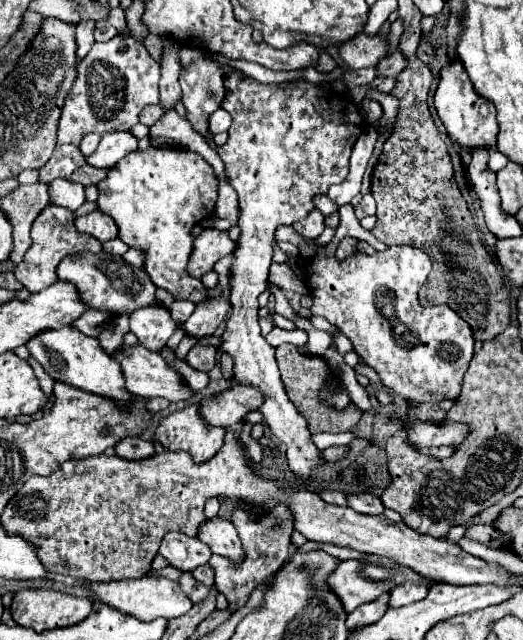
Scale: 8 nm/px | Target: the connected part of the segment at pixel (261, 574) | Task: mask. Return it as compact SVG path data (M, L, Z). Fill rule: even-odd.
M284 505L274 507L270 513L262 515L260 519L254 519L248 509L240 507L240 509L234 511L234 525L238 529L238 535L240 535L244 551L246 551L246 559L242 561L242 565L234 567L226 557L220 557L220 555L212 555L212 559L208 563L214 569L214 577L216 577L214 585L216 585L216 589L220 593L224 593L226 599L228 599L230 613L244 607L250 593L258 585L266 583L266 579L272 577L284 565L284 561L290 557L290 535L294 531L290 511Z

